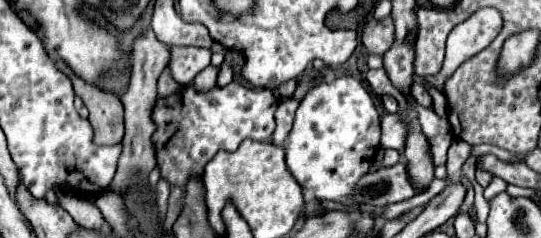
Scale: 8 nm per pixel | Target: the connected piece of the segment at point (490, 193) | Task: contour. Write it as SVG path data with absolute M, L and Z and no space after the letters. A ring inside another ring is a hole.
M493 177L493 181L489 183L489 187L483 191L483 195L485 195L485 199L487 199L487 201L491 201L495 195L503 193L503 191L505 191L505 187L507 187L507 183L505 183L503 179L499 179L499 177Z

